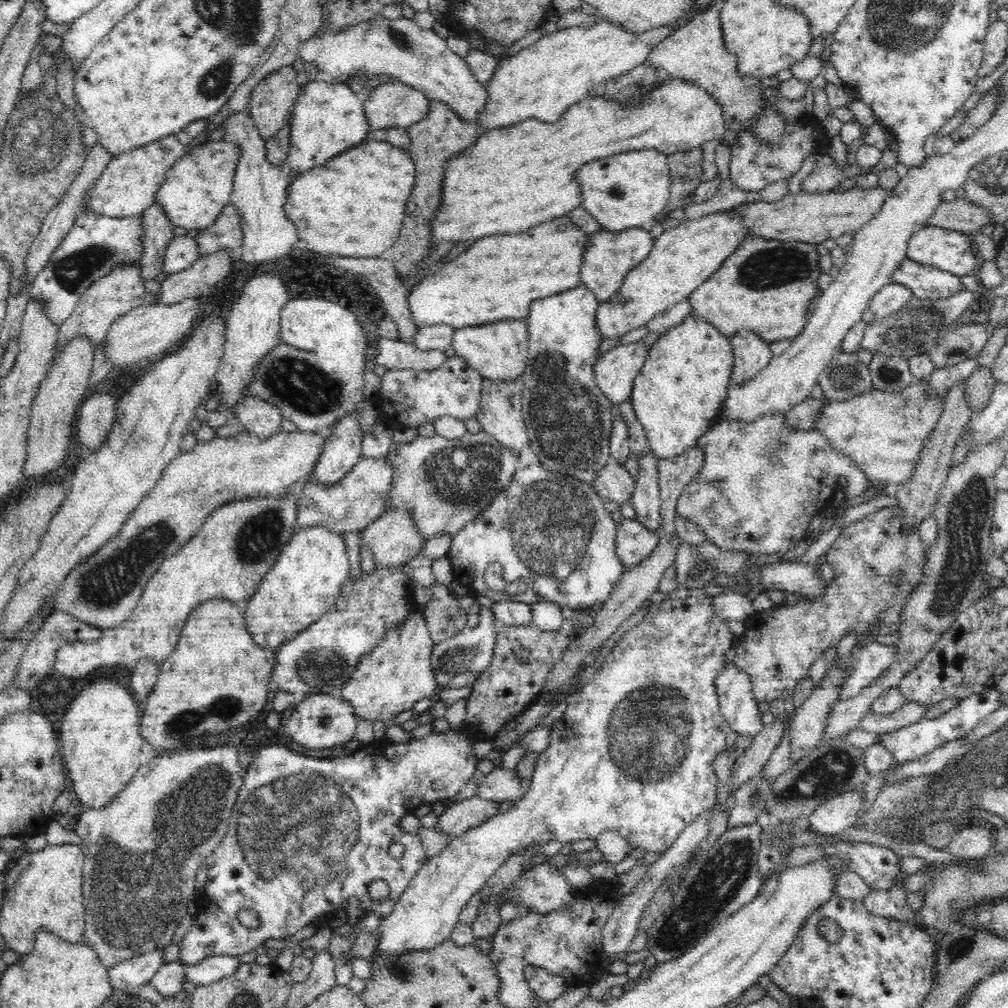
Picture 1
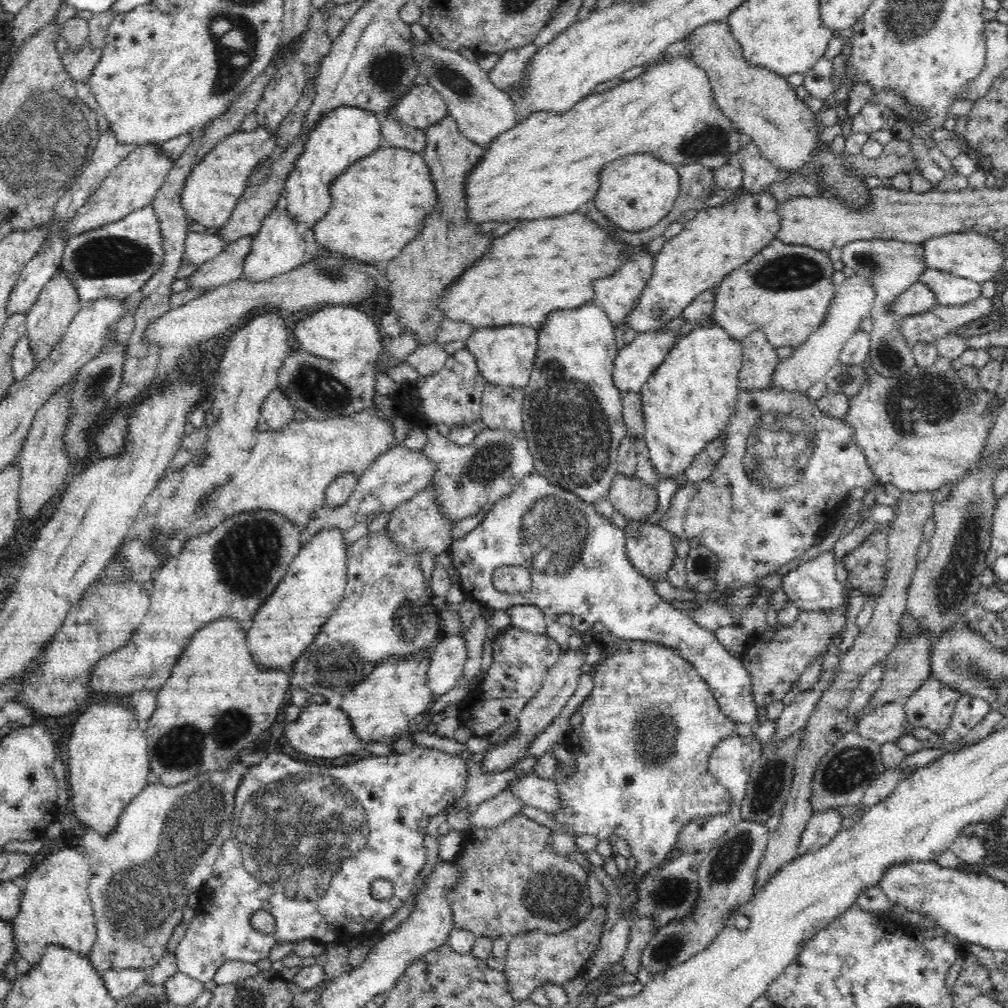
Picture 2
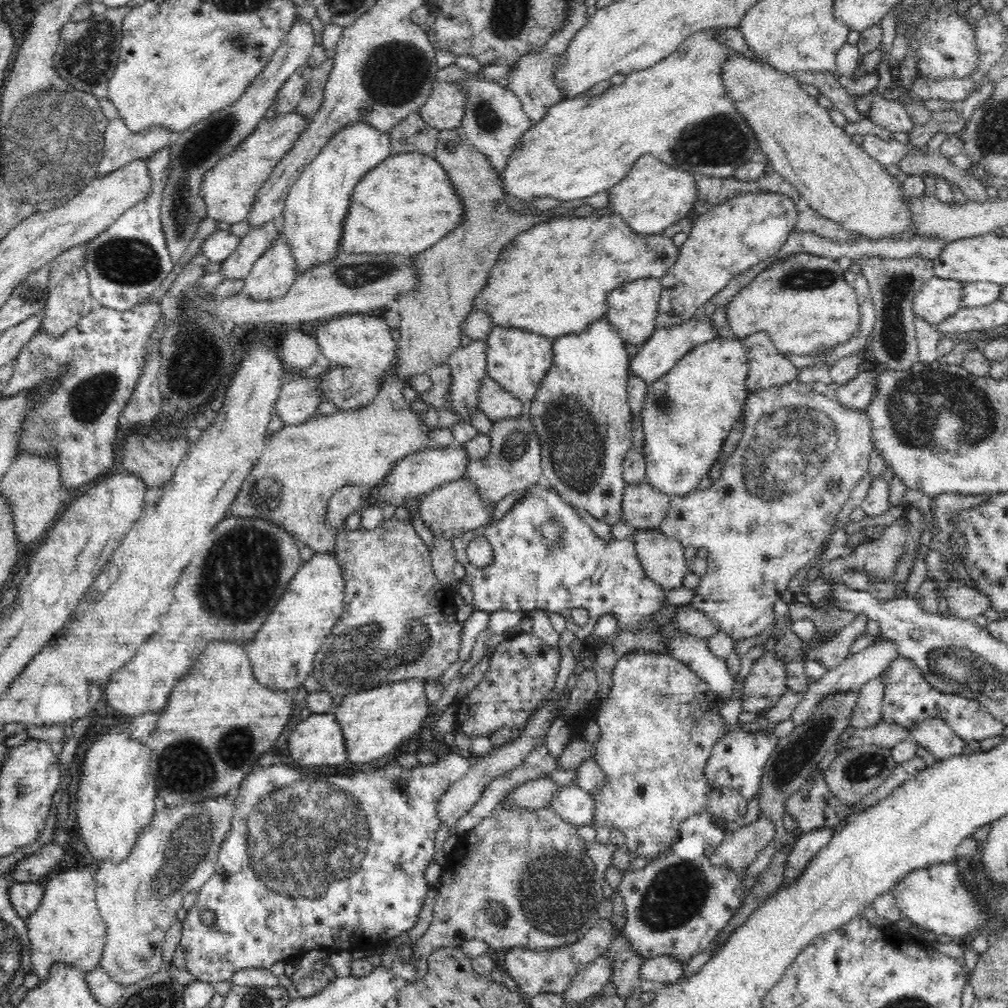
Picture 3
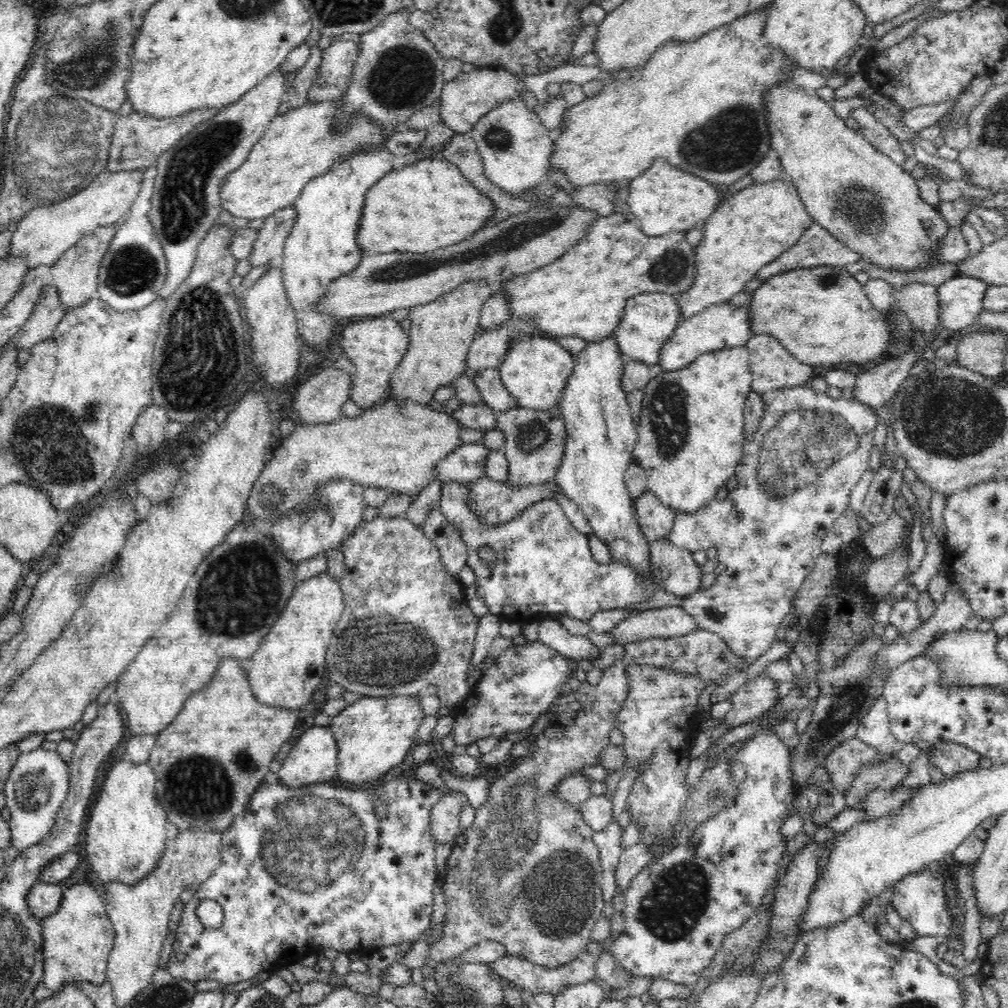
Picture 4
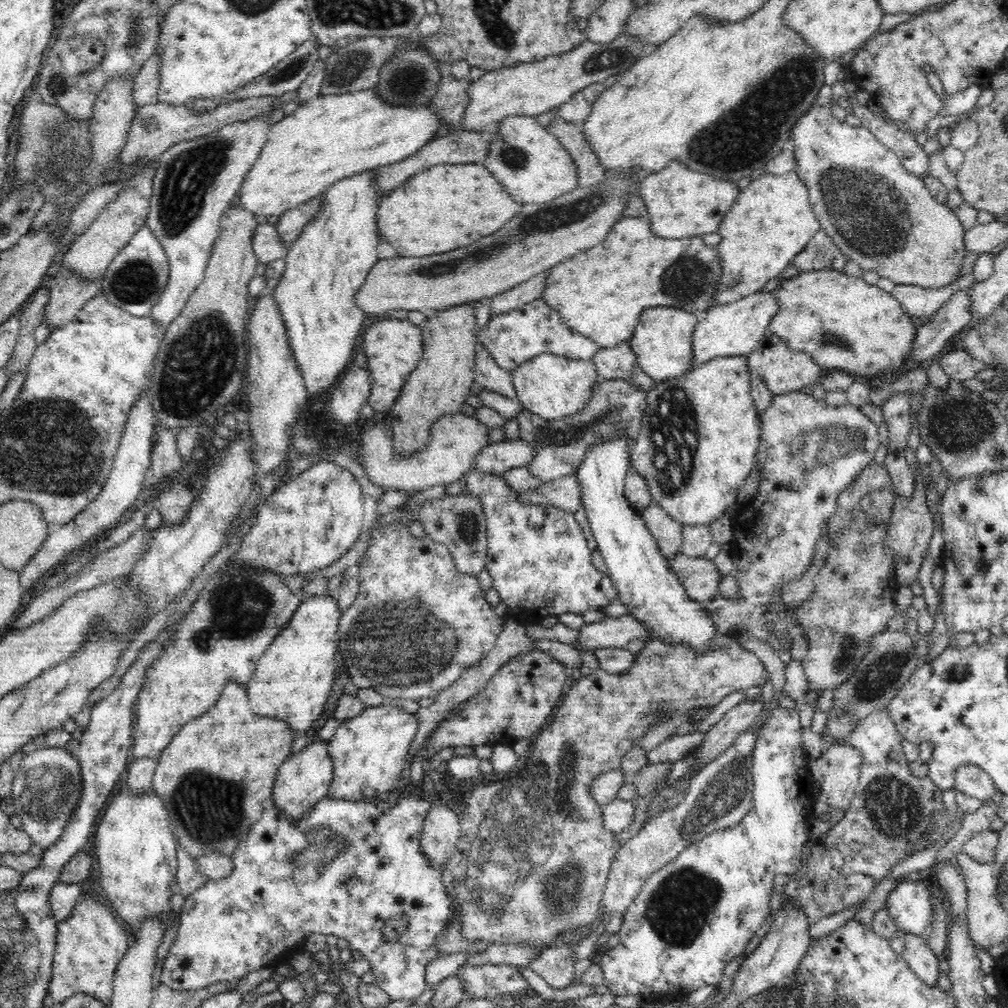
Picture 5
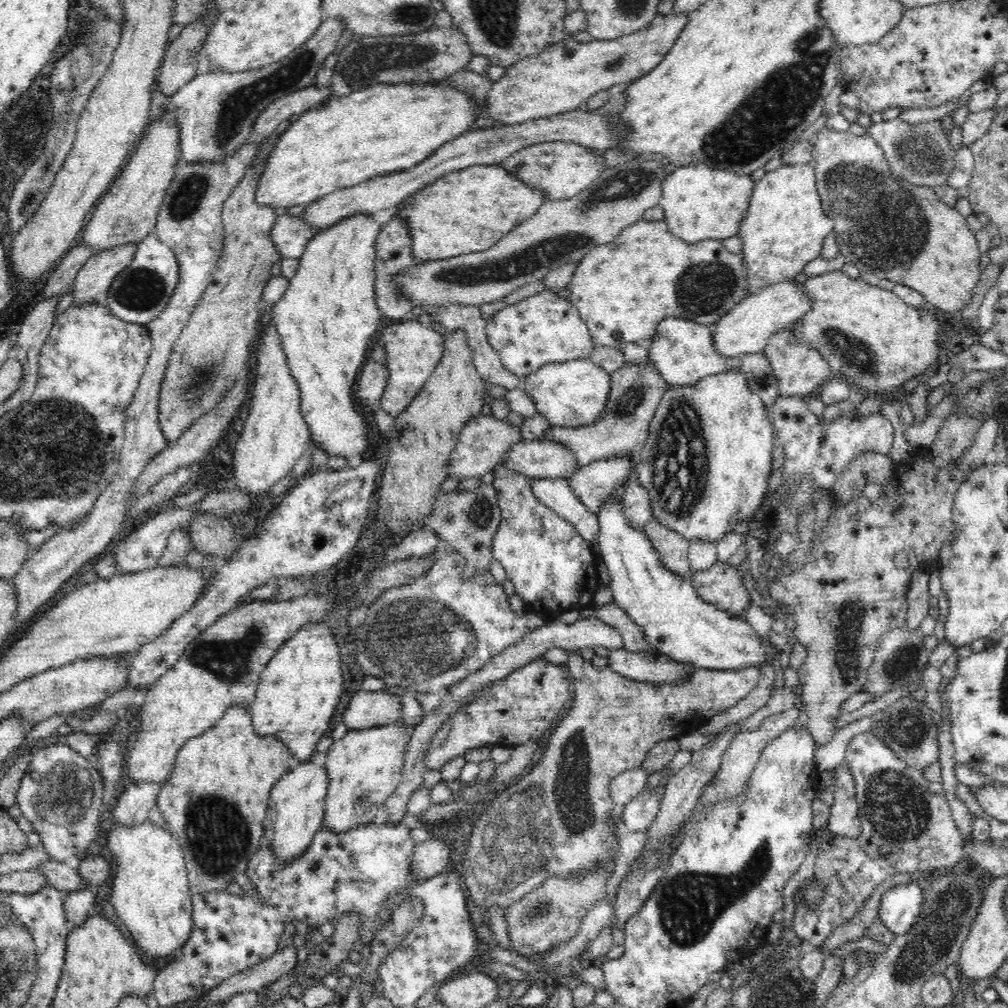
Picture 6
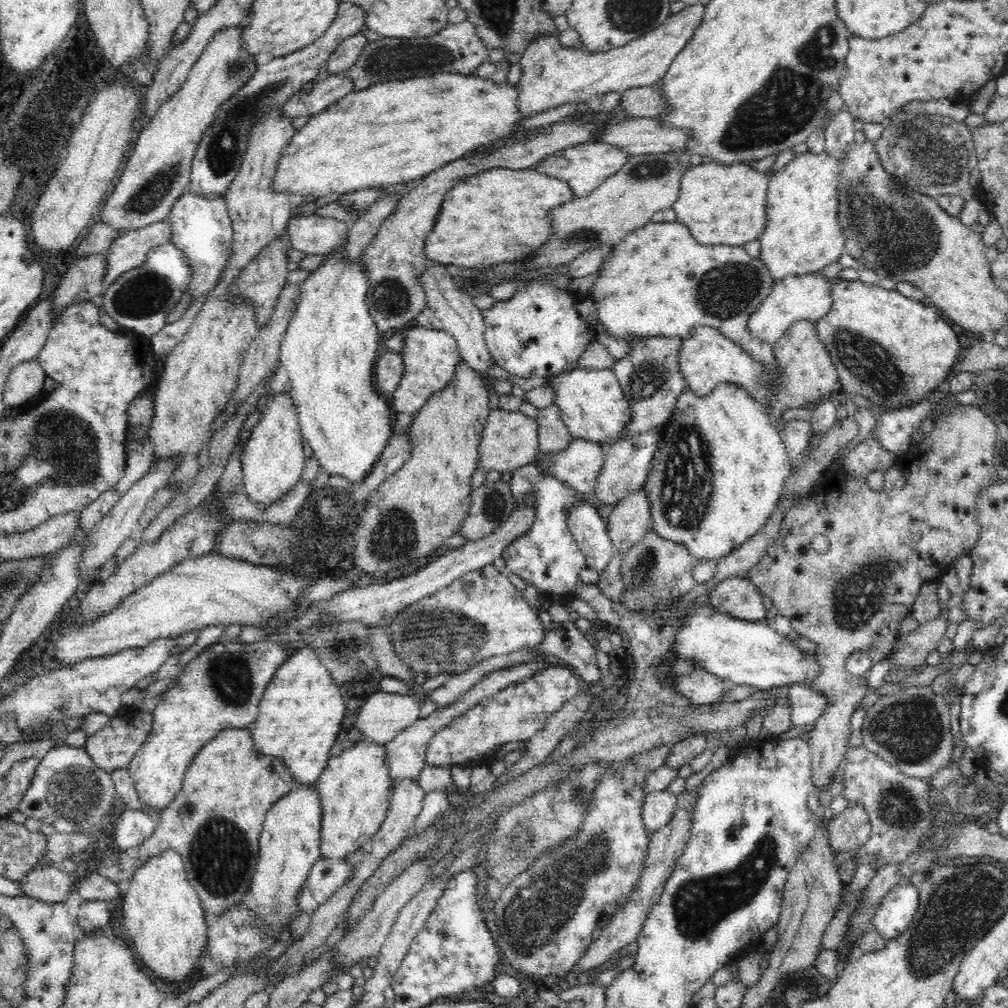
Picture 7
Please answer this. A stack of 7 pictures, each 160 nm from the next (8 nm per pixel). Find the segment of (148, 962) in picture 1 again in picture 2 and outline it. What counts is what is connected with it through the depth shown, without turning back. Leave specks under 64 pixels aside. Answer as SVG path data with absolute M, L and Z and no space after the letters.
M126 968L126 970L108 970L101 972L108 993L118 1000L131 996L141 988L149 975L145 970Z

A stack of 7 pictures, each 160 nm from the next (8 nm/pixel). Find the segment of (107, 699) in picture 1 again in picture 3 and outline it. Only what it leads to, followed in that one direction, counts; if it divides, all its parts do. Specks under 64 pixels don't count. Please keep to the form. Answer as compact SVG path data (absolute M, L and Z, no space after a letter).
M126 725L104 727L86 748L80 764L76 820L82 842L100 861L123 861L133 849L135 838L152 822L155 778L150 768L151 753L146 744L130 737Z

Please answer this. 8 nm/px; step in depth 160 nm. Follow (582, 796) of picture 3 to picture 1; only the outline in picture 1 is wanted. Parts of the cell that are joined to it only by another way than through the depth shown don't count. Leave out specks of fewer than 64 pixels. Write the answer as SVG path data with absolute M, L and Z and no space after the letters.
M495 767L489 774L478 776L478 792L476 796L484 800L494 800L498 803L504 800L519 801L529 785L528 780L518 778L515 769Z

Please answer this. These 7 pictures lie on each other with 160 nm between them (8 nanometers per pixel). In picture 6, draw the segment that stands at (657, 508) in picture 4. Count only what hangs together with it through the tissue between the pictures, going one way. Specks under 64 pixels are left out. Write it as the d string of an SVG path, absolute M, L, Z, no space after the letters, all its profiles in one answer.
M655 517L644 525L644 533L655 547L664 567L686 579L691 578L689 542L682 535L662 525Z

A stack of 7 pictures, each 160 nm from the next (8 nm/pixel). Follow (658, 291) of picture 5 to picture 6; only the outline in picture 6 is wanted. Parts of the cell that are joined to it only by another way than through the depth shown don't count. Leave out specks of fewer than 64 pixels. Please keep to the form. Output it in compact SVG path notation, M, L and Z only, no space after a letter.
M642 218L638 219L634 224L624 227L620 234L610 244L600 245L593 248L580 260L574 276L570 279L569 284L566 286L570 290L570 301L574 308L577 308L577 313L580 318L585 322L588 327L589 333L593 338L594 343L601 344L602 346L608 346L610 348L618 348L620 344L624 342L638 342L642 338L652 338L656 334L656 325L666 317L676 317L688 319L706 326L713 327L715 322L723 317L729 310L732 310L733 306L739 304L739 302L747 297L749 294L747 289L746 267L744 267L744 261L741 255L736 255L729 252L722 241L706 239L694 244L688 243L681 238L674 236L667 227L666 221L647 221Z

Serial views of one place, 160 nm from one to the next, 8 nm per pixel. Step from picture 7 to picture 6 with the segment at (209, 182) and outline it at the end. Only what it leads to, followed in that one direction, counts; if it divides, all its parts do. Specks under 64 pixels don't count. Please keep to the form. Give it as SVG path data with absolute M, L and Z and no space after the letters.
M324 19L316 34L287 58L257 70L218 73L201 63L197 76L168 97L166 106L180 129L181 158L186 163L223 161L240 145L254 140L254 122L260 112L279 98L312 85L324 60L335 51L344 30L342 21Z

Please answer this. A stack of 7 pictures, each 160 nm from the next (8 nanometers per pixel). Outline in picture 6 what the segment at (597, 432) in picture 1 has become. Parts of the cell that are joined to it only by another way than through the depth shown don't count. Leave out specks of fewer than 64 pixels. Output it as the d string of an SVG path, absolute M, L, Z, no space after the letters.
M619 495L606 500L602 504L600 512L596 514L600 530L598 532L597 557L604 561L610 575L609 587L612 590L613 602L620 606L626 615L641 628L652 650L667 655L674 661L705 669L740 670L750 665L760 667L766 658L769 658L772 663L777 650L772 647L769 639L762 641L758 633L744 618L730 616L712 604L704 602L698 596L690 577L684 579L662 565L660 556L644 533L644 529L628 525Z

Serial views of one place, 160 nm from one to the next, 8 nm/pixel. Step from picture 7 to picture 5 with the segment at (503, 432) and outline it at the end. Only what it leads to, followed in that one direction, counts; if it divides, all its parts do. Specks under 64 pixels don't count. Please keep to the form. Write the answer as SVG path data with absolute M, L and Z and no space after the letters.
M462 413L444 415L435 420L431 428L431 436L427 445L411 455L400 455L394 449L392 429L385 424L372 424L364 428L354 427L353 432L358 433L356 442L356 460L375 486L380 486L384 492L406 491L416 492L437 485L448 485L461 480L468 472L474 471L473 460L481 453L488 443L488 426L478 422L473 416Z

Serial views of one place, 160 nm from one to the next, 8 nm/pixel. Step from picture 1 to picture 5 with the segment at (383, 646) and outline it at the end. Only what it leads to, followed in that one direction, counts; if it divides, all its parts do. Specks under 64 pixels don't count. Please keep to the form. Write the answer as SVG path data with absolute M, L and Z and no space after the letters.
M394 702L366 707L354 718L342 721L327 743L333 762L333 781L327 796L350 801L378 802L378 796L392 791L402 772L418 730L418 717Z

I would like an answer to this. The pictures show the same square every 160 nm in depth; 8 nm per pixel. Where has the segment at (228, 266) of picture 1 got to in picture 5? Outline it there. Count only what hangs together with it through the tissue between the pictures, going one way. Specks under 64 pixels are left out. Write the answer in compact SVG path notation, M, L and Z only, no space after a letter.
M321 195L311 198L310 201L303 202L298 206L284 211L279 215L279 220L275 224L276 232L283 244L293 243L299 236L300 231L320 212L323 200Z

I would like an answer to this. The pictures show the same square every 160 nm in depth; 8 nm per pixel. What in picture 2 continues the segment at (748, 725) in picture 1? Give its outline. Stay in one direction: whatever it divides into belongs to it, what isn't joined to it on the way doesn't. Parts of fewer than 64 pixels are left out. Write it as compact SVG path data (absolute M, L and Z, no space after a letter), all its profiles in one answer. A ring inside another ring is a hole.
M532 472L524 476L512 493L495 502L482 524L463 539L453 540L448 555L460 573L459 583L464 592L482 606L507 611L512 605L535 605L548 619L572 614L571 631L579 634L592 631L594 624L601 622L618 641L642 640L668 645L694 665L714 693L721 711L730 720L735 724L758 725L758 705L752 696L752 679L741 659L726 650L715 632L700 627L689 614L676 610L669 601L656 594L650 579L636 570L628 559L625 529L618 528L608 518L602 518L592 504L576 493L552 485L544 475ZM499 566L526 568L532 579L530 591L510 594L496 590L492 585L492 572Z

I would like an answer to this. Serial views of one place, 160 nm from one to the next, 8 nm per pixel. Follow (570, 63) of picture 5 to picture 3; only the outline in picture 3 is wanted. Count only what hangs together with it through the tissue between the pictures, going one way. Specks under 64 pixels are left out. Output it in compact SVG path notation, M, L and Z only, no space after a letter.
M436 81L428 100L419 108L428 126L440 130L461 128L464 116L465 92L459 83Z

